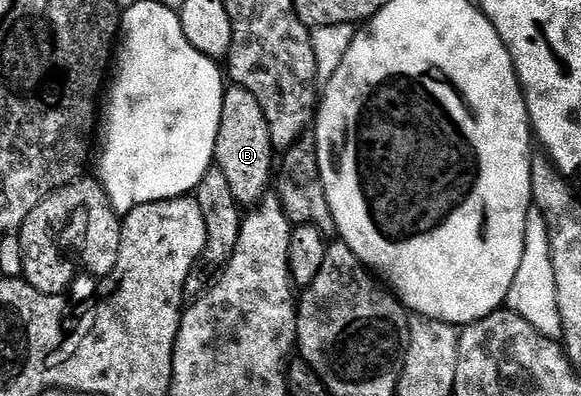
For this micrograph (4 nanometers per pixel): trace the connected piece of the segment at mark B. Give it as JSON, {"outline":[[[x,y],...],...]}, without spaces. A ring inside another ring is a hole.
{"outline":[[[238,85],[226,88],[223,115],[219,123],[219,135],[213,156],[216,168],[220,169],[227,179],[227,187],[238,206],[256,206],[257,202],[266,196],[268,189],[265,188],[268,185],[270,188],[271,178],[275,173],[275,165],[273,169],[275,150],[271,143],[267,119],[263,115],[263,107],[259,107],[251,91]]]}

